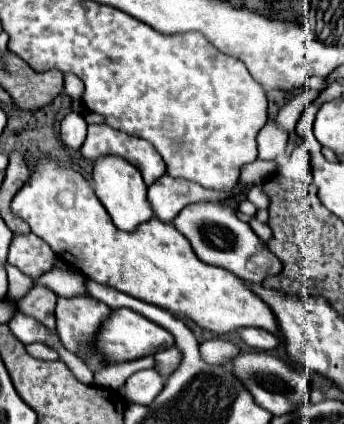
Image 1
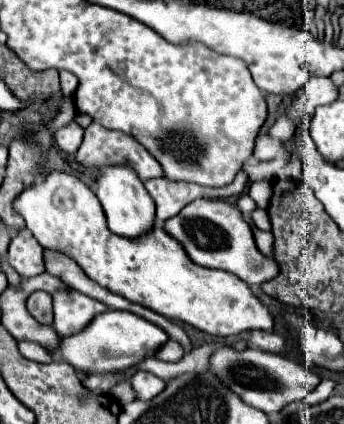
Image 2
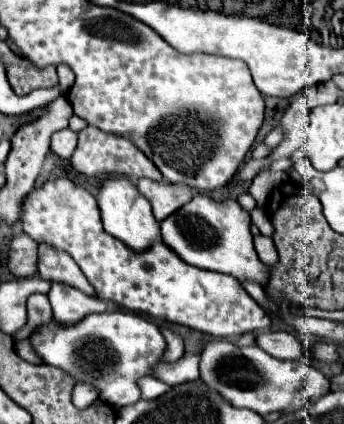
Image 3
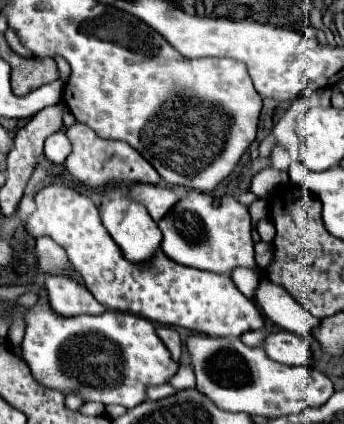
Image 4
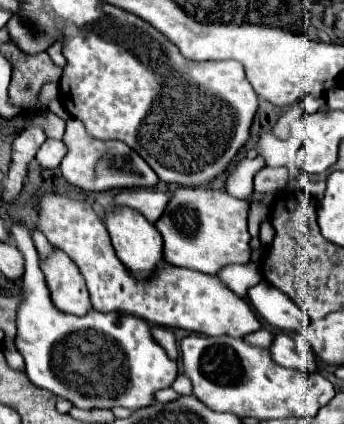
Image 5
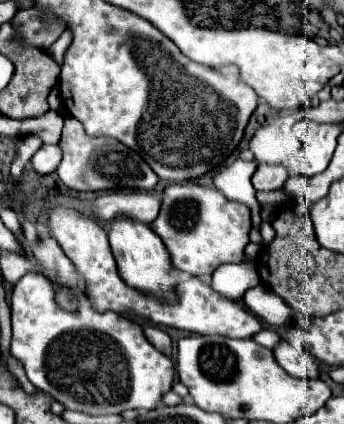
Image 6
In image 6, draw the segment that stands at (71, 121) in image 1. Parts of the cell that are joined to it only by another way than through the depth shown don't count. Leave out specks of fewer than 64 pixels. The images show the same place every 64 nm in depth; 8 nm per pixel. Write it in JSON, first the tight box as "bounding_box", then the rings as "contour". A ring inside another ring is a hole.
{"bounding_box":[30,146,62,176],"contour":[[[42,146],[42,148],[32,156],[30,164],[32,164],[32,168],[34,168],[36,174],[44,176],[44,174],[50,174],[50,172],[54,172],[54,170],[58,168],[60,158],[62,158],[60,154],[62,154],[62,152],[60,152],[58,146]]]}

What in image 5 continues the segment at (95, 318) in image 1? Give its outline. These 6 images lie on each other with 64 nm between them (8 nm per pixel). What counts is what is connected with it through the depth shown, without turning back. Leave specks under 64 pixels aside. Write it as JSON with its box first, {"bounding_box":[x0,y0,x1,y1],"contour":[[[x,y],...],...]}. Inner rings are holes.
{"bounding_box":[40,248,92,314],"contour":[[[56,248],[48,260],[40,260],[40,270],[46,276],[52,302],[58,310],[68,314],[86,314],[92,308],[84,276],[80,276],[76,264],[62,250]]]}

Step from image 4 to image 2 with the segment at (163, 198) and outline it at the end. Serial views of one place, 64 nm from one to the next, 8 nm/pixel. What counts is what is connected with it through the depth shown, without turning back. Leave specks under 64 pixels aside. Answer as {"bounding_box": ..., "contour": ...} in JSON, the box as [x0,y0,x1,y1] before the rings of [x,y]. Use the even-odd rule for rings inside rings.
{"bounding_box":[144,172,249,222],"contour":[[[240,172],[238,178],[224,186],[224,188],[204,188],[190,182],[170,182],[166,178],[154,178],[146,180],[144,188],[152,196],[156,204],[156,220],[164,222],[172,216],[176,216],[186,204],[190,204],[196,198],[226,198],[226,196],[238,196],[246,182],[249,182],[246,172]]]}

